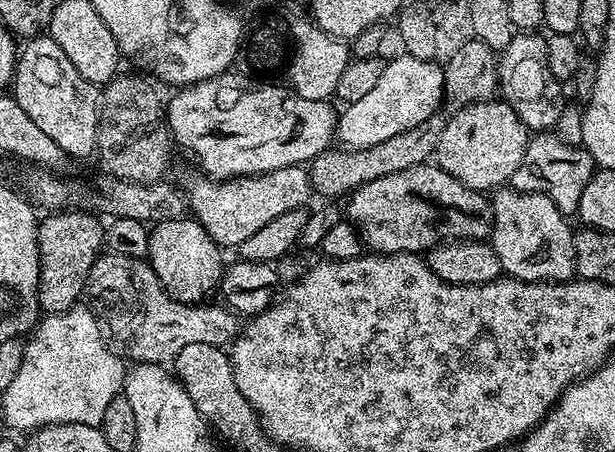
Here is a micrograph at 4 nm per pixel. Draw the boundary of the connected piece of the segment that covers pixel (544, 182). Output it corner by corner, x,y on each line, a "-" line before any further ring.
536,133
529,138
526,157
522,157
522,165
518,165
510,183
516,189
534,189
550,196
565,217
572,217
580,210
582,191
593,173
592,155
583,146
564,144
556,133

